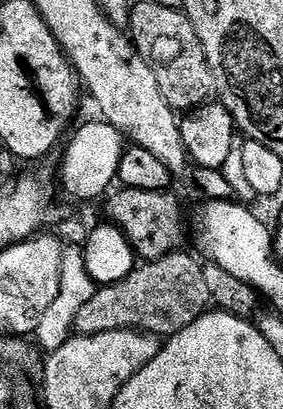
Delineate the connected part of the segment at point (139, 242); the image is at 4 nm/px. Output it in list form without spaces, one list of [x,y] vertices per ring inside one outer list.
[[[122,187],[120,191],[109,200],[108,219],[125,230],[129,240],[146,261],[157,260],[160,256],[186,247],[185,208],[173,190],[156,192],[143,188]]]

